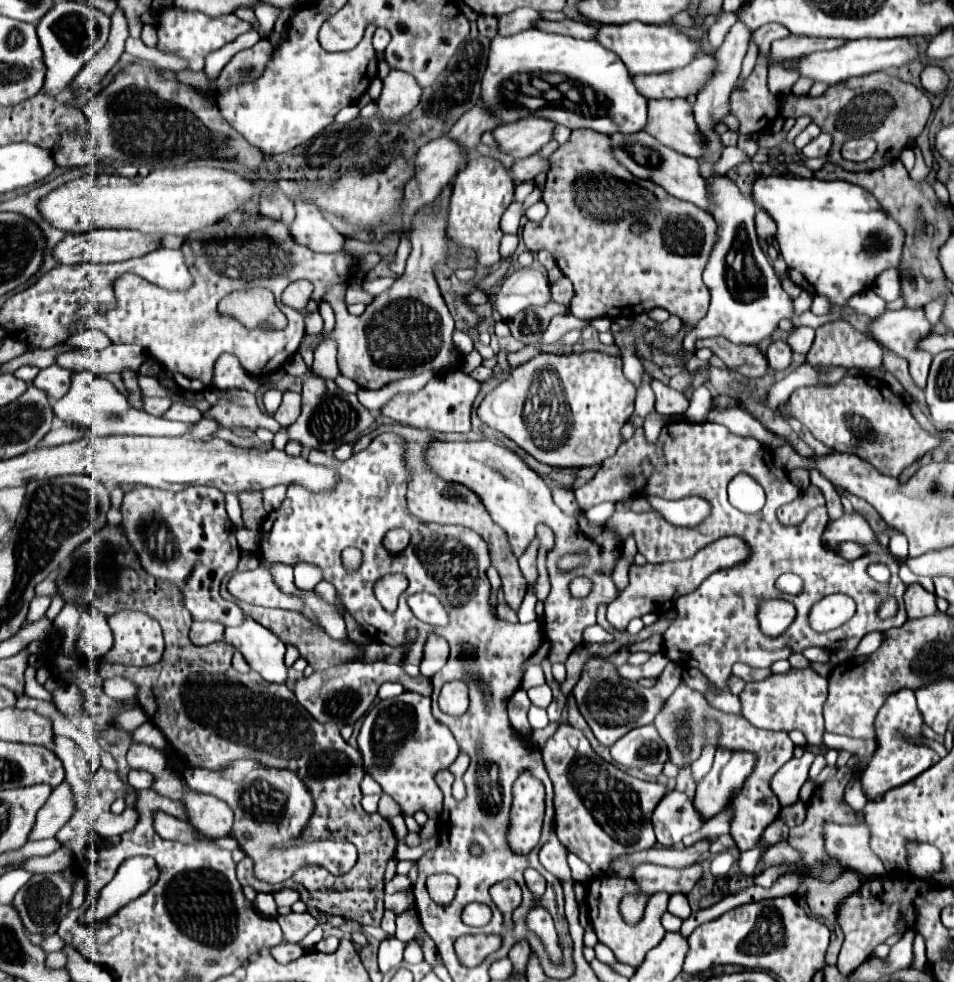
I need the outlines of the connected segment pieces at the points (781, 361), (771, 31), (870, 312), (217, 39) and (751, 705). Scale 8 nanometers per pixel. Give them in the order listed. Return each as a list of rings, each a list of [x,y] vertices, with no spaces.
[[[773,340],[769,346],[767,346],[767,362],[773,370],[785,370],[789,364],[791,364],[791,358],[793,358],[793,352],[789,350],[787,342],[783,340]]]
[[[765,24],[761,28],[757,28],[753,32],[753,40],[759,44],[759,56],[765,54],[765,50],[769,50],[769,44],[777,38],[785,38],[789,34],[789,30],[785,30],[785,26],[781,24]]]
[[[867,290],[865,294],[857,294],[857,296],[849,298],[847,306],[849,306],[849,308],[853,308],[855,312],[859,312],[859,314],[869,316],[871,320],[879,318],[879,316],[887,310],[887,302],[885,302],[883,298],[879,298],[877,294],[869,292],[869,290]]]
[[[167,6],[167,8],[161,8],[157,12],[157,48],[163,52],[163,54],[173,54],[173,56],[179,56],[179,58],[185,58],[191,72],[201,72],[205,68],[205,56],[213,50],[219,50],[221,46],[233,42],[239,34],[251,30],[253,26],[249,22],[243,22],[239,20],[237,16],[233,14],[225,14],[225,16],[219,16],[219,18],[211,18],[207,14],[201,14],[201,12],[191,12],[191,10],[181,10],[181,8],[173,8],[173,6]]]
[[[811,668],[791,670],[789,674],[773,674],[763,682],[749,682],[741,698],[742,715],[757,728],[766,730],[801,730],[809,746],[817,746],[825,732],[821,710],[813,710],[813,704],[824,705],[827,698],[827,678],[819,676]]]

